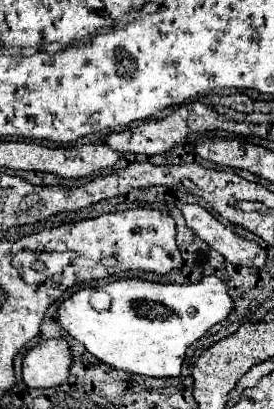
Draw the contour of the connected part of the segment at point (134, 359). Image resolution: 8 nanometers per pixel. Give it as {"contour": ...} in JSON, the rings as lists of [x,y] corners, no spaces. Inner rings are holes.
{"contour":[[[213,275],[187,285],[129,277],[101,287],[77,289],[59,305],[57,323],[91,355],[113,369],[145,377],[177,377],[185,349],[215,323],[227,319],[231,309],[233,301],[225,283]]]}

